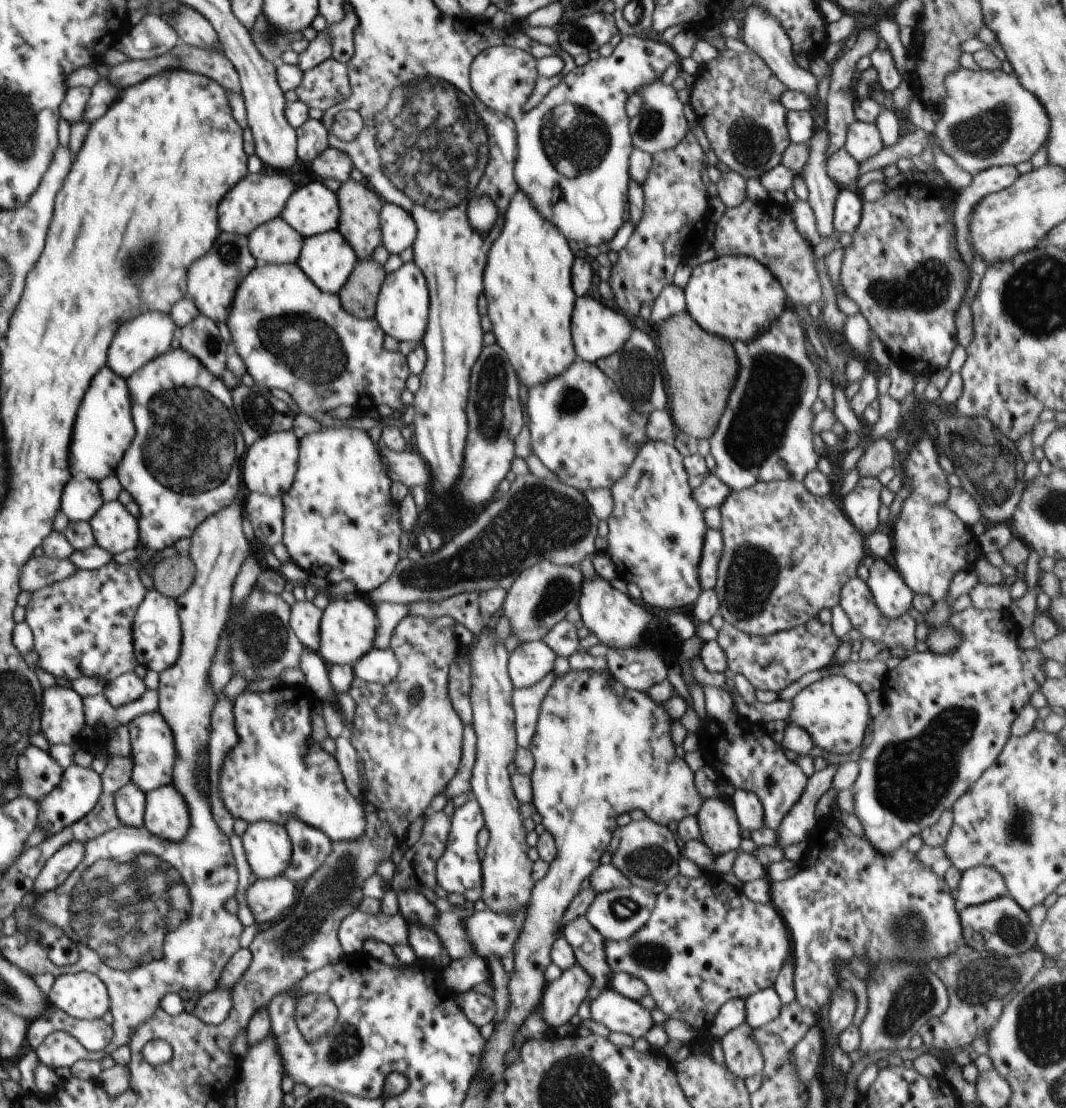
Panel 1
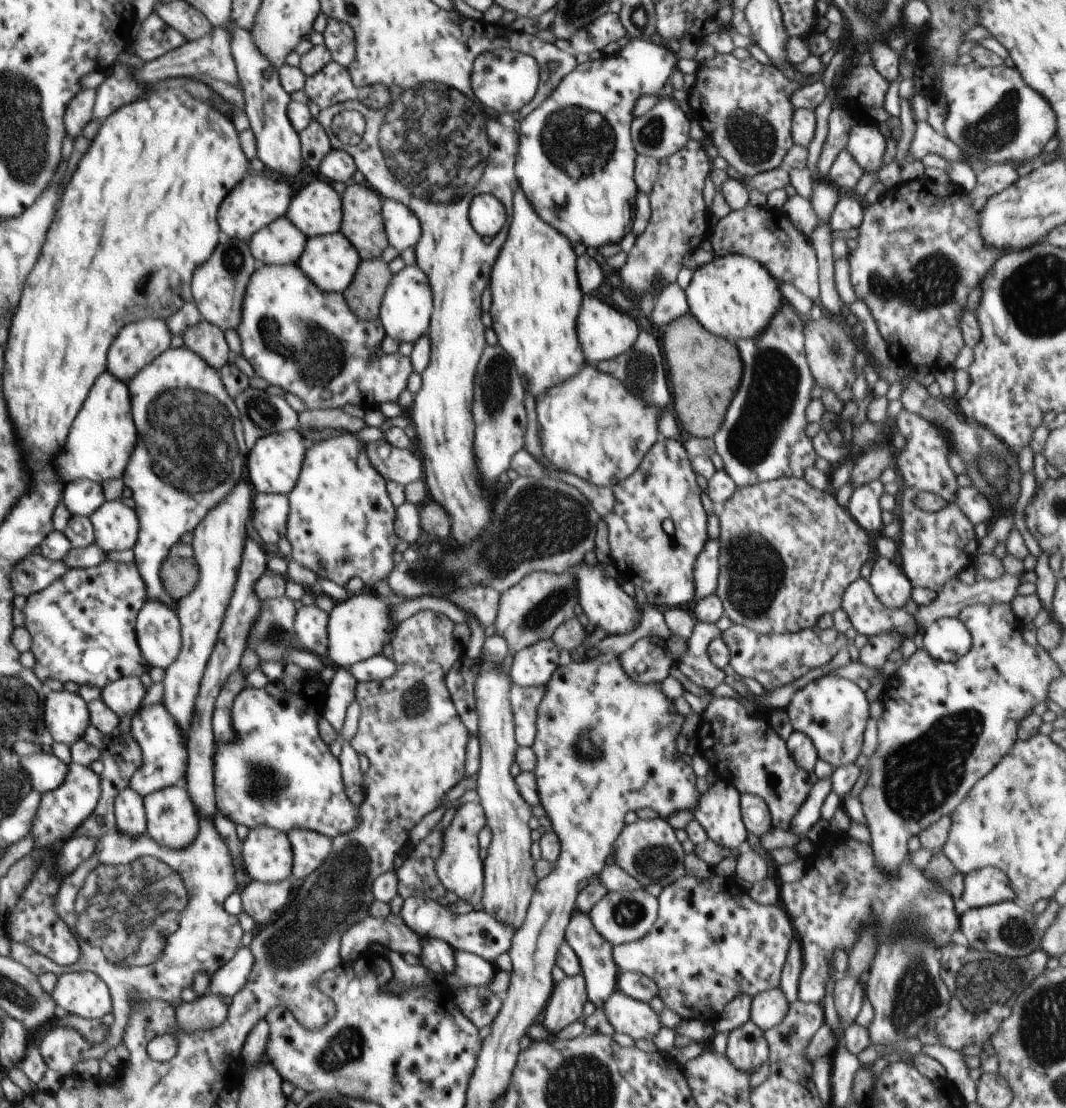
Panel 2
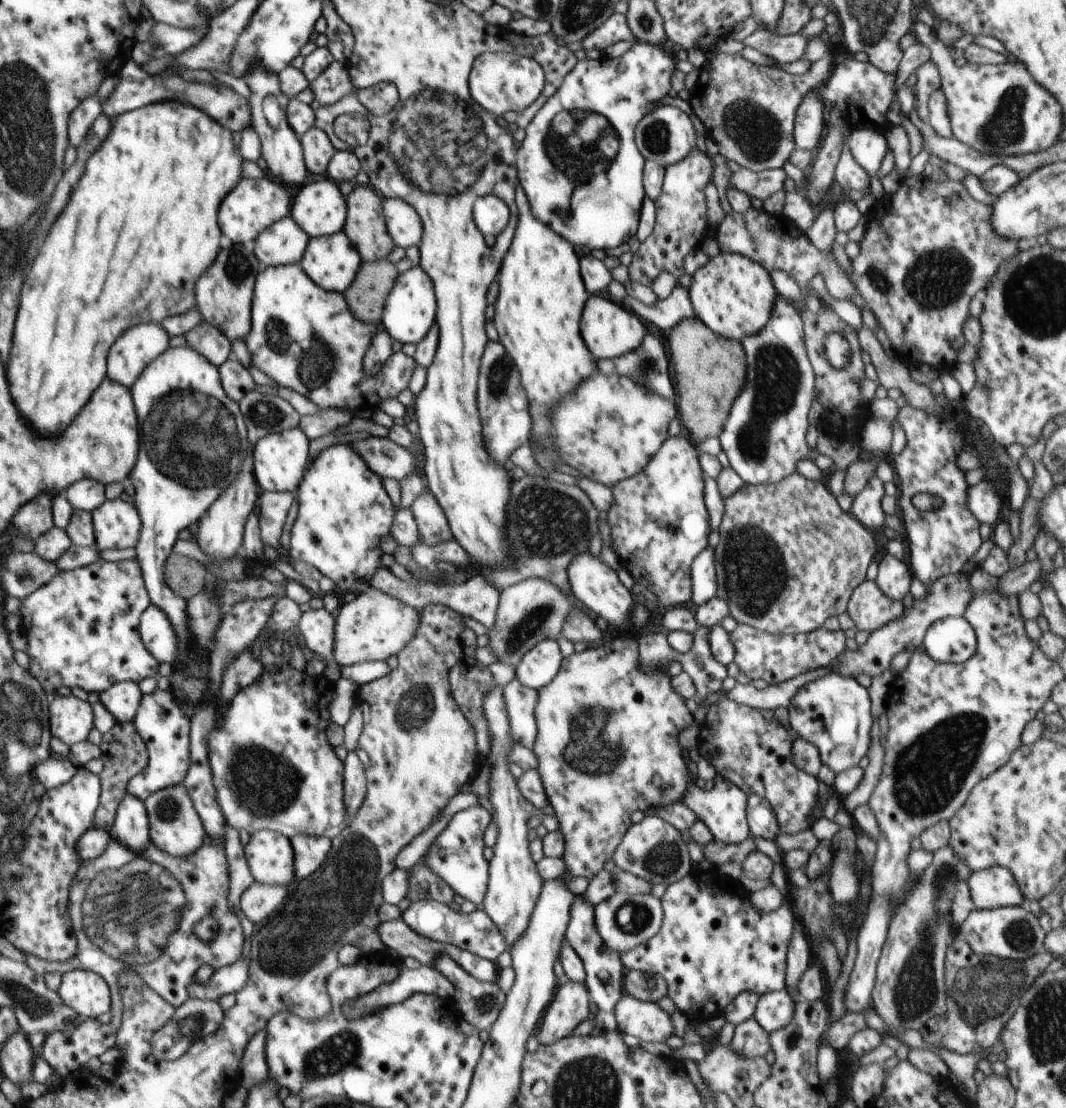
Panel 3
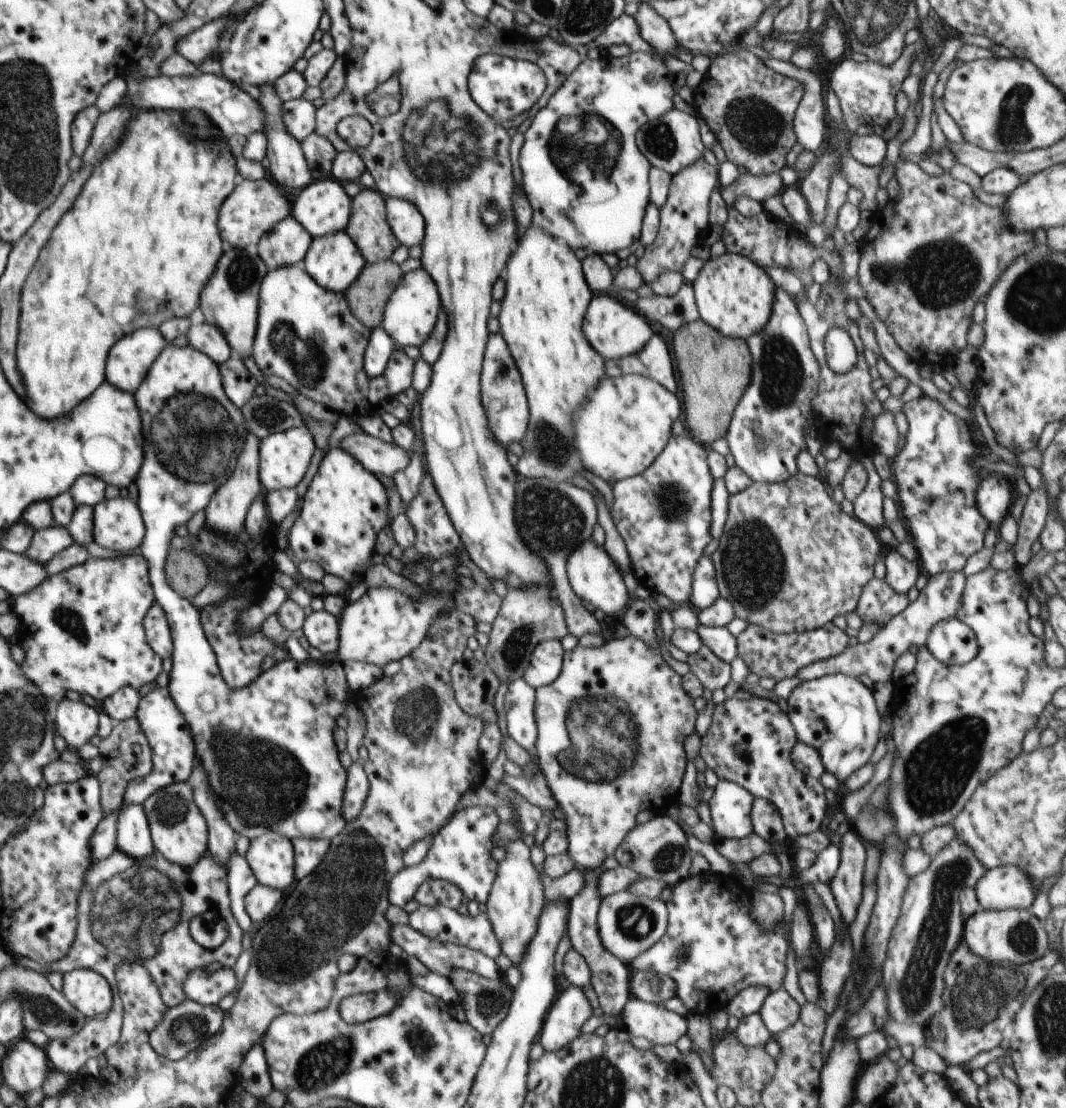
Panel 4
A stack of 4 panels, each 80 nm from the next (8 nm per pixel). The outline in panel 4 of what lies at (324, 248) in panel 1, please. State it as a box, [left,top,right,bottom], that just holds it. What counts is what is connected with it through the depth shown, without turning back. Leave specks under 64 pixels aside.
[302,231,367,293]

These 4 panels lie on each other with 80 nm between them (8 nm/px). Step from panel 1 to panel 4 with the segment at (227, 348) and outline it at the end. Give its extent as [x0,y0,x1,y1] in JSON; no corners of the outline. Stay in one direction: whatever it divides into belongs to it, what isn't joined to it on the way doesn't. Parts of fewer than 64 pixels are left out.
[186,324,233,364]

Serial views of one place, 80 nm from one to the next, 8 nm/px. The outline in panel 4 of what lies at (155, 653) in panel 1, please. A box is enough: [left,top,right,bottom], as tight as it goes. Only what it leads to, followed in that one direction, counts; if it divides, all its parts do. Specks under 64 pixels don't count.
[144,604,173,659]

